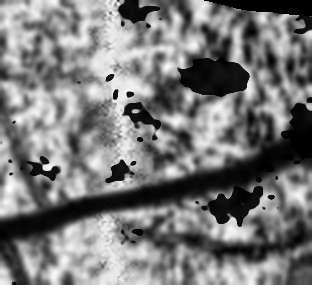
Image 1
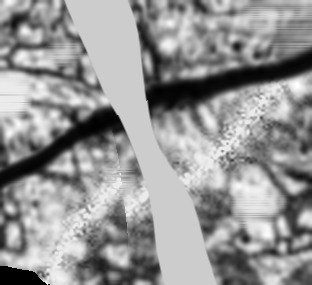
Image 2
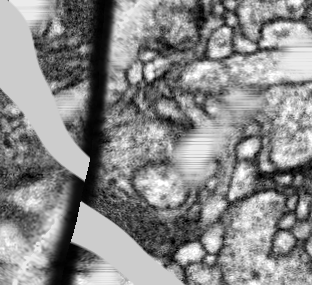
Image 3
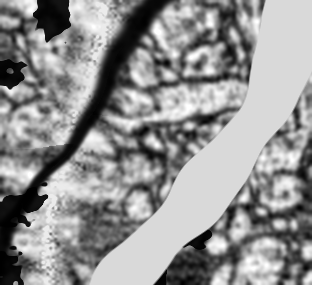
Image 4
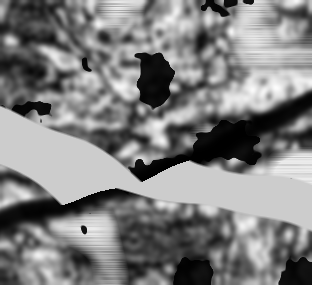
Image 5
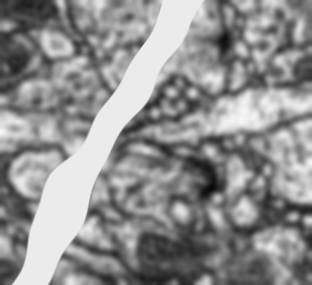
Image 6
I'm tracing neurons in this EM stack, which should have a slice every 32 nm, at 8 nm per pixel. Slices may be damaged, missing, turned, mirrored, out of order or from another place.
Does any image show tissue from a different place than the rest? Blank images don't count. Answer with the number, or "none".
1

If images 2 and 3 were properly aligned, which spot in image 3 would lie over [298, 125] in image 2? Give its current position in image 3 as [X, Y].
[16, 130]

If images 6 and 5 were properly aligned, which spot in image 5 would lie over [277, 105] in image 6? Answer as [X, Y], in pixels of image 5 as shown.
[287, 83]

